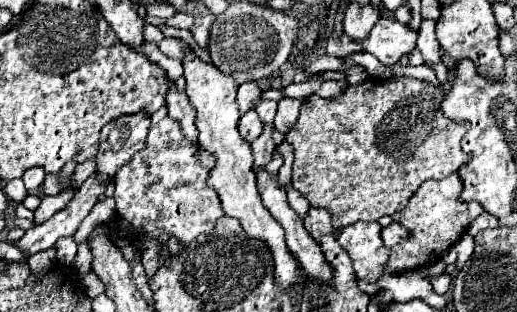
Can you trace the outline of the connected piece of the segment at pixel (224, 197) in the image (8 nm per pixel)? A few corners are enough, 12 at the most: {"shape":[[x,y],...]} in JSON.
{"shape":[[186,56],[198,142],[216,160],[208,186],[248,238],[268,246],[284,292],[302,272],[260,200],[238,132],[238,84]]}

